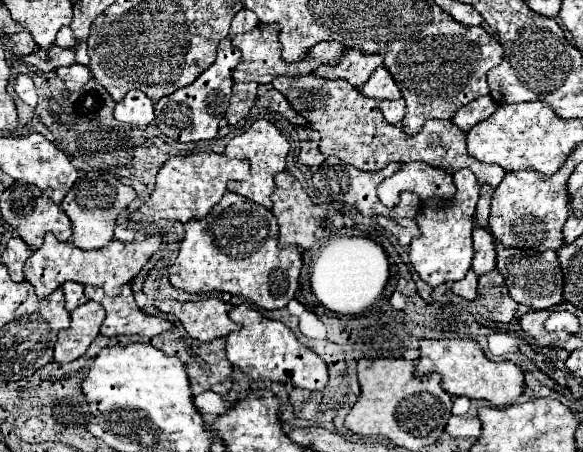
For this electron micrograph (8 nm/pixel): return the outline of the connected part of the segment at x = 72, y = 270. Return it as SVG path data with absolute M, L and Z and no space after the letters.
M48 233L44 235L42 247L36 249L24 263L24 277L26 281L34 285L36 295L40 297L48 297L54 289L58 289L66 281L76 281L82 285L96 285L96 287L102 287L106 295L118 295L120 287L124 283L130 283L140 273L144 263L150 259L150 255L158 251L160 241L162 241L160 235L152 235L144 241L130 241L130 243L122 243L114 239L102 249L84 251L84 249L74 247L68 241L66 243L58 241L52 233Z

